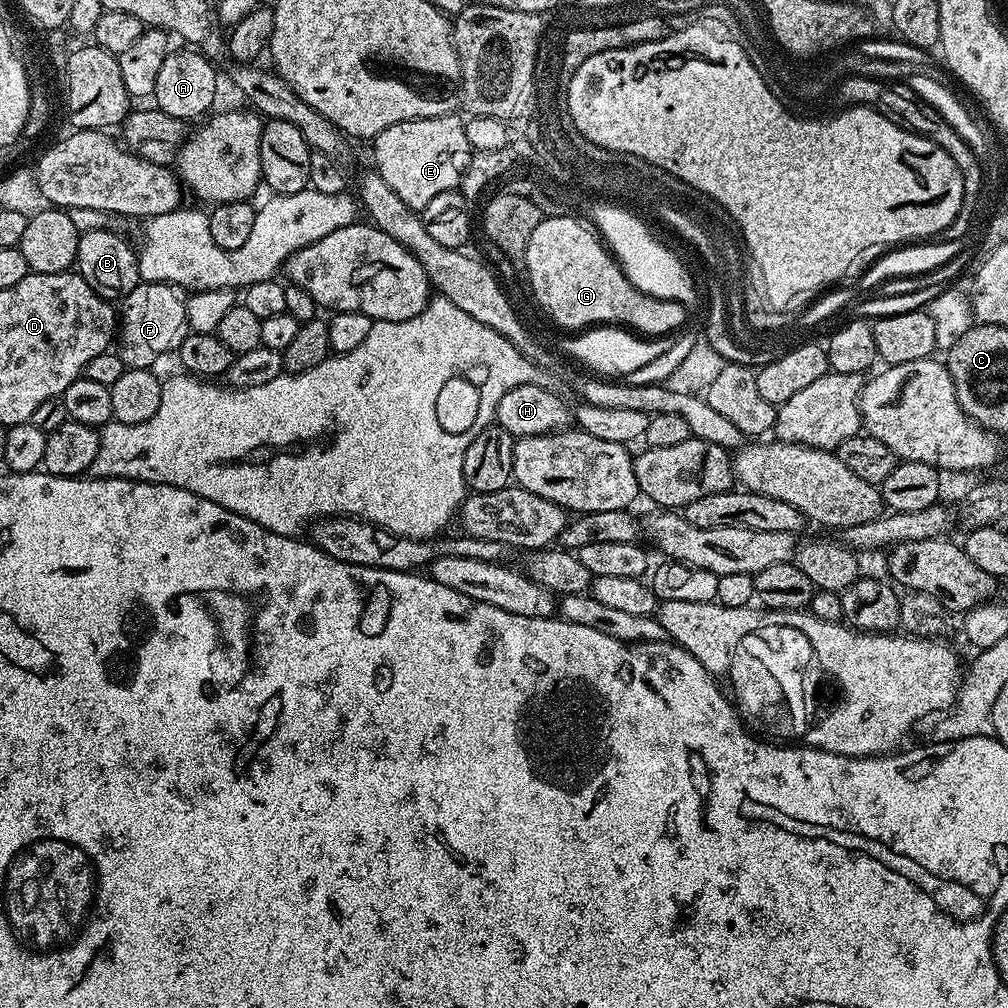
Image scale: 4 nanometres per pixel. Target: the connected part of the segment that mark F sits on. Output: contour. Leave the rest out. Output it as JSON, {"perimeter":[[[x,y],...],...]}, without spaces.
{"perimeter":[[[141,281],[138,287],[135,287],[134,290],[132,290],[128,296],[125,296],[120,304],[120,325],[118,328],[118,344],[120,340],[120,345],[118,345],[118,351],[120,353],[120,357],[124,362],[125,367],[127,369],[129,368],[151,369],[154,366],[152,364],[159,358],[160,355],[166,354],[170,350],[172,350],[172,352],[177,351],[180,347],[180,344],[187,336],[188,333],[187,321],[188,321],[187,301],[185,300],[183,293],[178,288],[176,288],[175,285],[166,283],[146,283],[144,281]]]}

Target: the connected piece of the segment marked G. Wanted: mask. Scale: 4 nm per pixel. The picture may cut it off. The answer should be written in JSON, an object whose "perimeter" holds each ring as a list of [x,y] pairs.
{"perimeter":[[[575,216],[541,221],[534,234],[530,234],[528,268],[532,268],[532,280],[527,287],[560,328],[587,330],[593,326],[623,326],[645,338],[655,338],[676,334],[684,319],[690,316],[689,309],[678,302],[642,294],[626,278],[600,236]]]}

